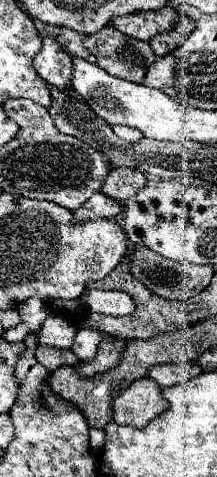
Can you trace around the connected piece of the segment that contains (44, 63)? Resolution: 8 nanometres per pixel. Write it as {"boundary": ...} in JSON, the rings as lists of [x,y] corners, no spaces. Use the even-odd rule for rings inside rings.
{"boundary":[[[45,34],[43,36],[43,48],[35,58],[35,70],[37,74],[53,88],[57,90],[69,90],[71,88],[71,74],[73,74],[73,62],[67,52],[59,48],[55,42],[55,36]]]}

